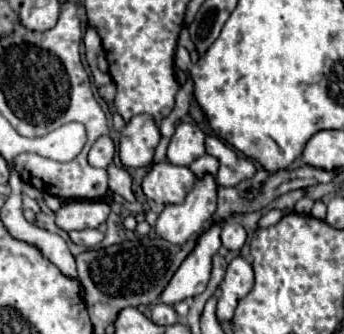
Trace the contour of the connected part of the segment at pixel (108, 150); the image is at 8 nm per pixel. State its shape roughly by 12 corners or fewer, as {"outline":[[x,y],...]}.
{"outline":[[102,136],[88,152],[94,168],[106,168],[114,158],[114,142]]}

